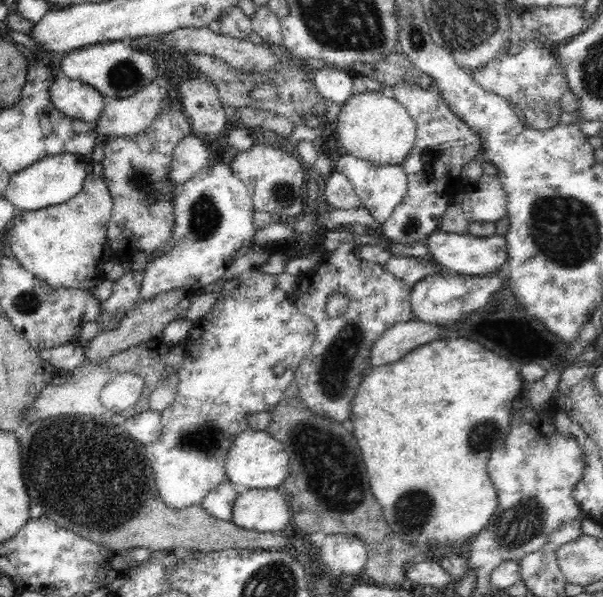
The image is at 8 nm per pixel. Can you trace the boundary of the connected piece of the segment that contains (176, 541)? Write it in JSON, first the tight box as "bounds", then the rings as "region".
{"bounds":[18,415,291,553],"region":[[[57,415],[49,417],[45,420],[34,421],[28,424],[27,433],[21,438],[18,438],[19,446],[21,447],[21,474],[25,484],[28,485],[27,493],[29,493],[29,500],[31,504],[41,504],[45,510],[41,510],[41,514],[49,516],[51,520],[55,520],[61,528],[69,528],[73,530],[75,534],[84,536],[89,540],[95,542],[95,544],[103,546],[109,550],[121,551],[129,548],[147,548],[151,551],[193,551],[196,553],[205,552],[211,553],[223,551],[225,549],[237,549],[237,550],[277,550],[285,551],[285,546],[289,548],[291,544],[289,536],[283,534],[282,531],[277,532],[257,532],[250,531],[249,529],[241,528],[235,525],[233,521],[222,521],[213,518],[207,514],[207,511],[201,507],[185,507],[180,509],[169,508],[165,504],[165,501],[159,496],[159,489],[157,489],[157,483],[155,483],[155,475],[153,469],[151,469],[149,461],[145,458],[139,458],[135,454],[139,454],[137,450],[146,452],[145,445],[135,444],[121,426],[107,426],[107,424],[101,424],[98,417],[92,417],[91,415]]]}

